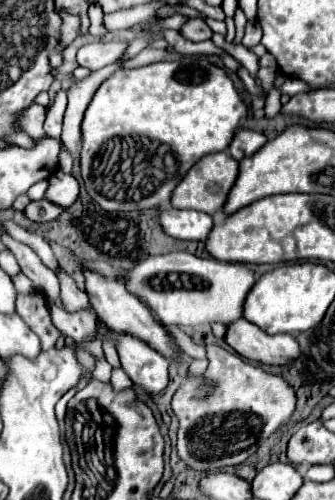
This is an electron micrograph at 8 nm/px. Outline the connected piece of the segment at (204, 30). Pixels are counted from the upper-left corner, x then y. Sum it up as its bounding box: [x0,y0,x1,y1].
[180,17,212,41]

